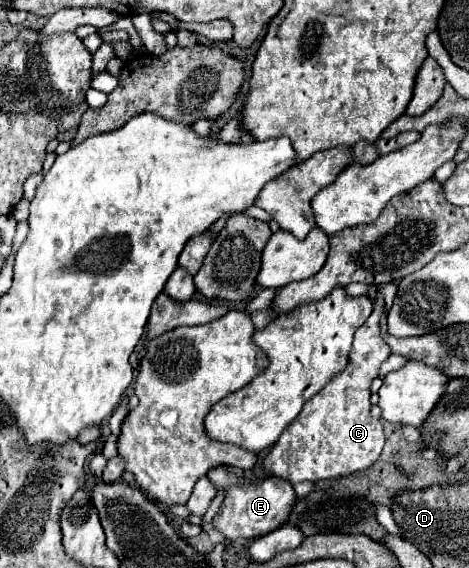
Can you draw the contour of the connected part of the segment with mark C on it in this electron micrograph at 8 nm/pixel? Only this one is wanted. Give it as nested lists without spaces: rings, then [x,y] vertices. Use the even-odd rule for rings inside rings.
[[[378,289],[374,311],[366,323],[354,333],[354,345],[348,365],[340,375],[326,383],[320,395],[314,395],[304,403],[292,427],[284,429],[284,435],[274,443],[270,453],[262,461],[262,469],[272,475],[290,481],[292,485],[302,481],[324,481],[352,475],[368,469],[384,447],[382,423],[370,415],[370,383],[378,377],[380,365],[390,357],[390,347],[380,335],[380,315],[384,311],[384,297]]]

